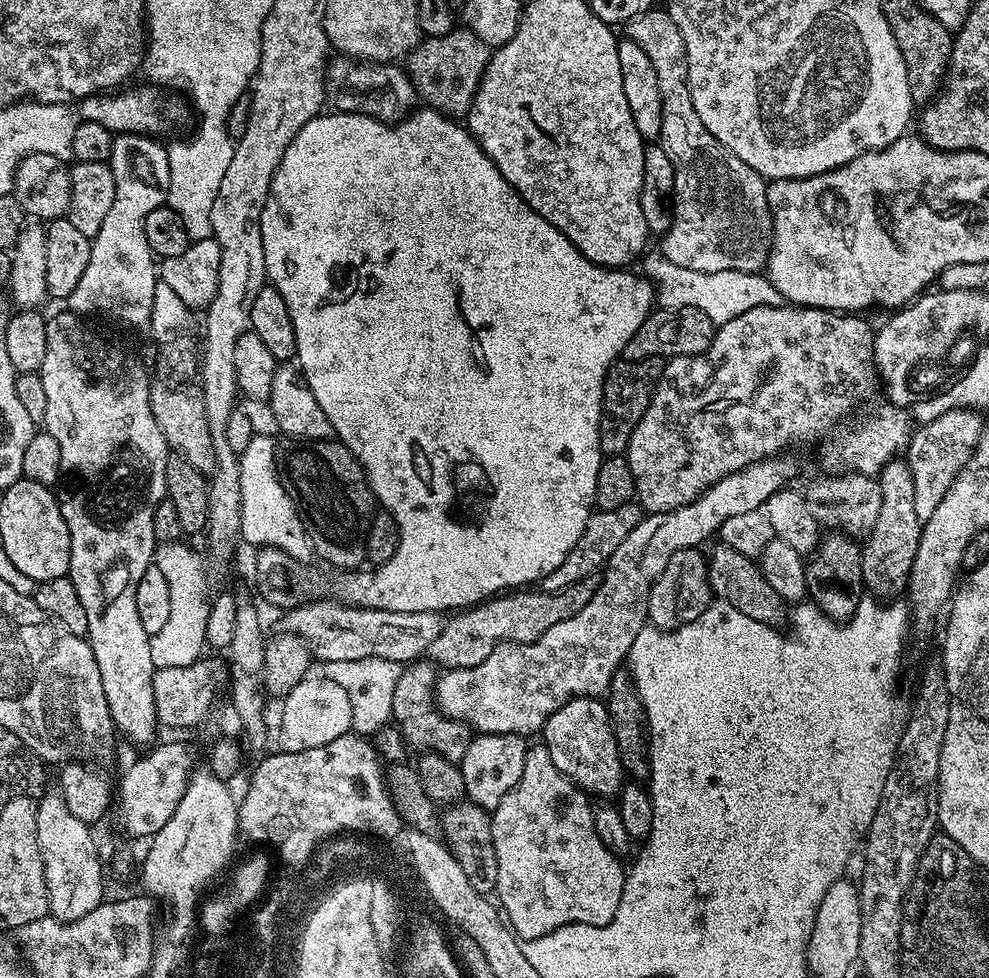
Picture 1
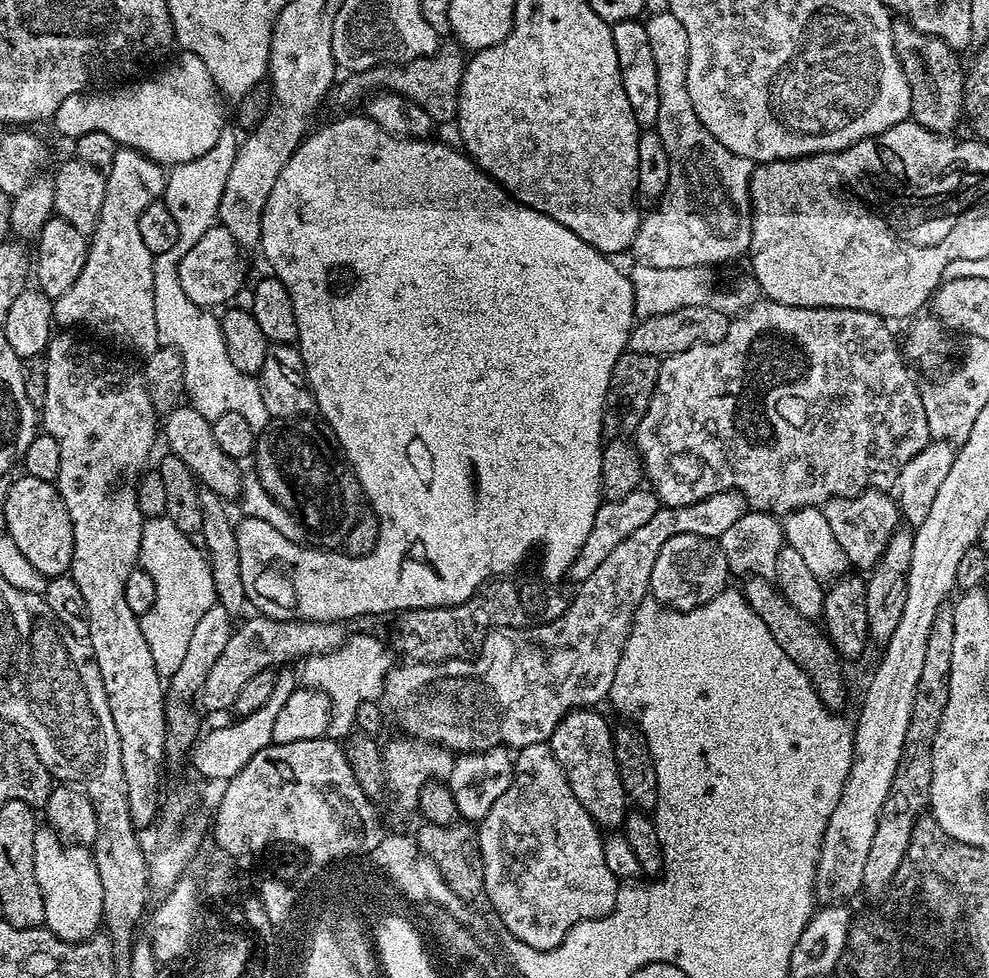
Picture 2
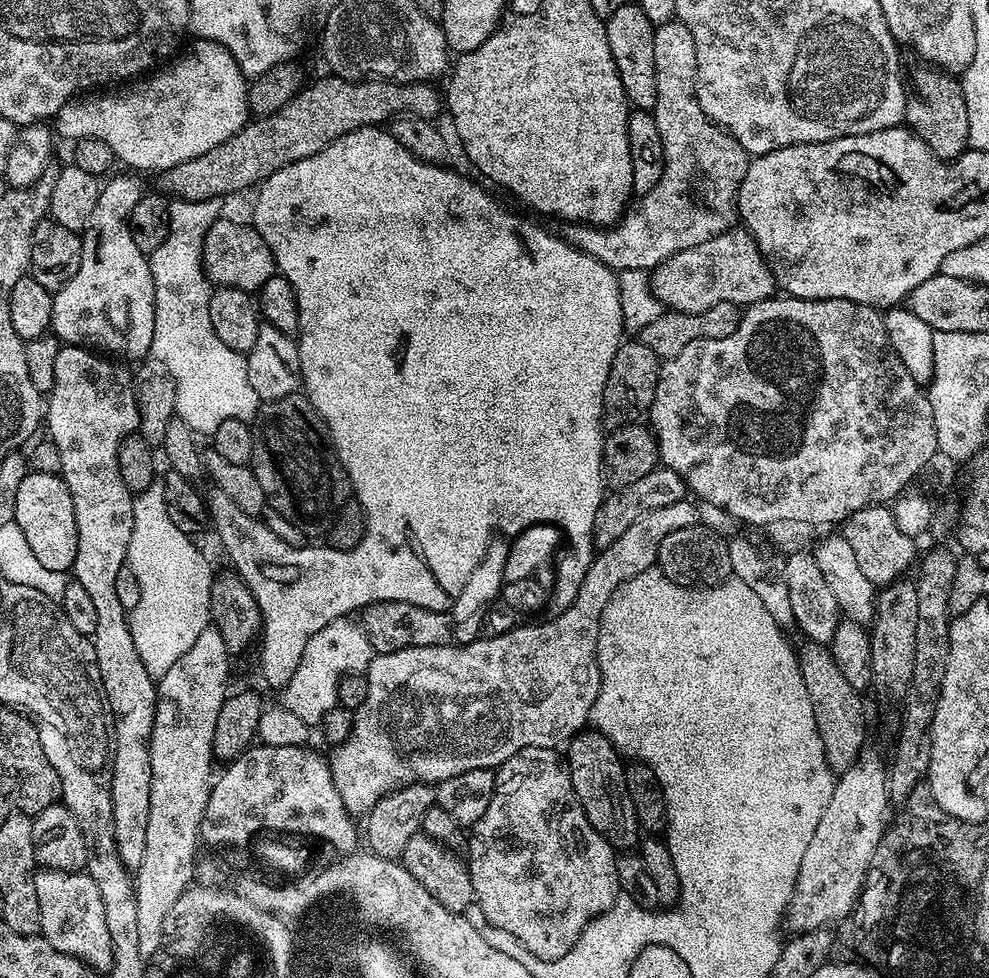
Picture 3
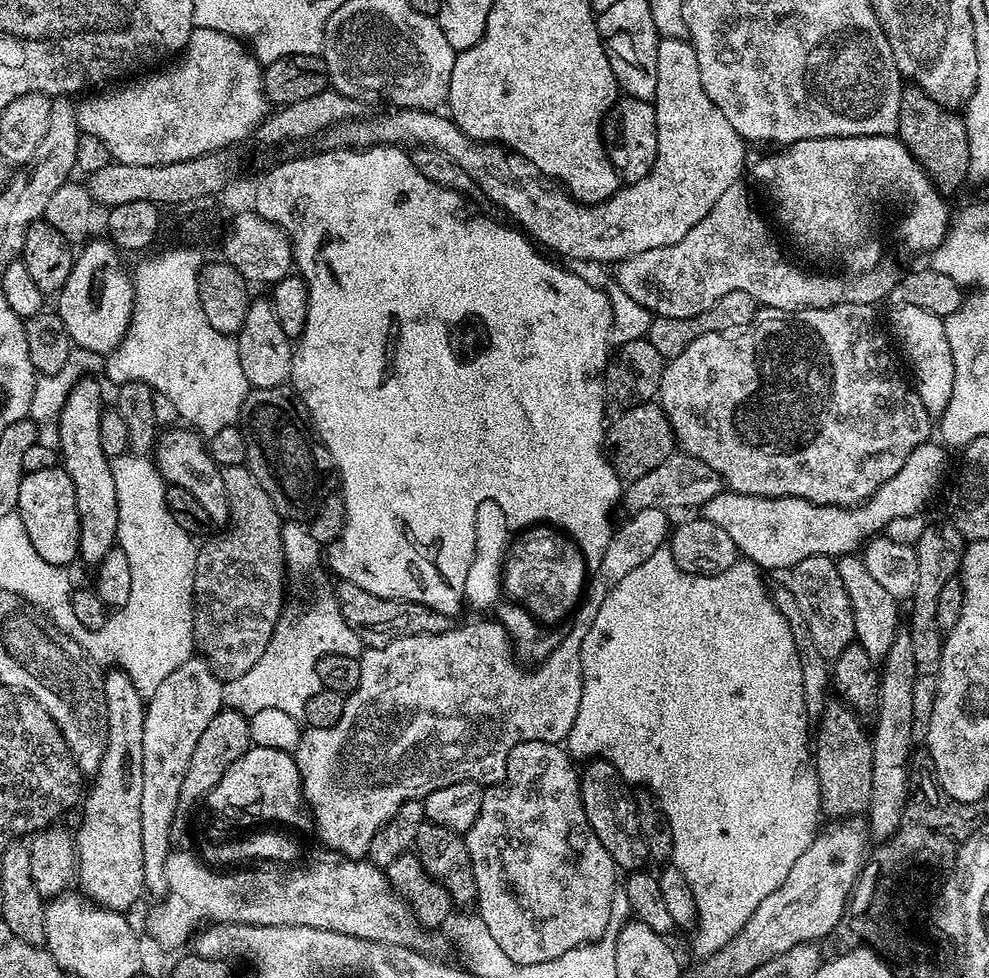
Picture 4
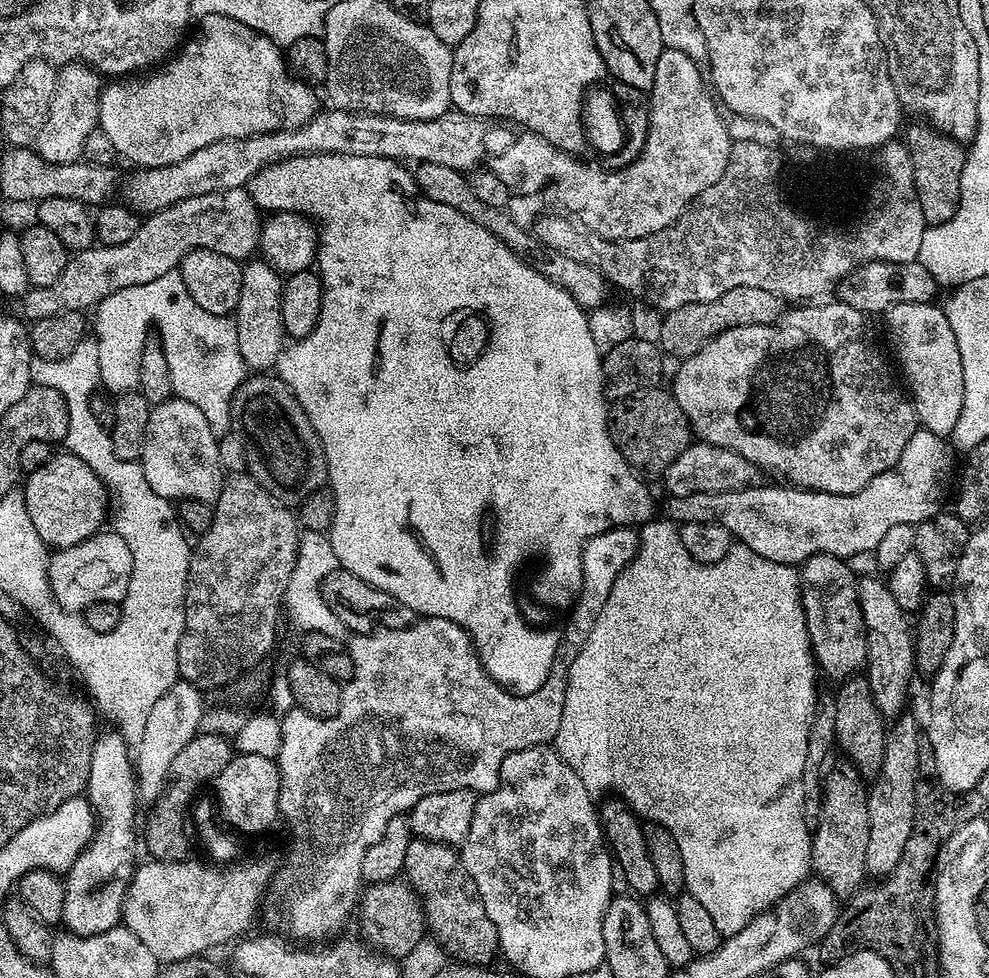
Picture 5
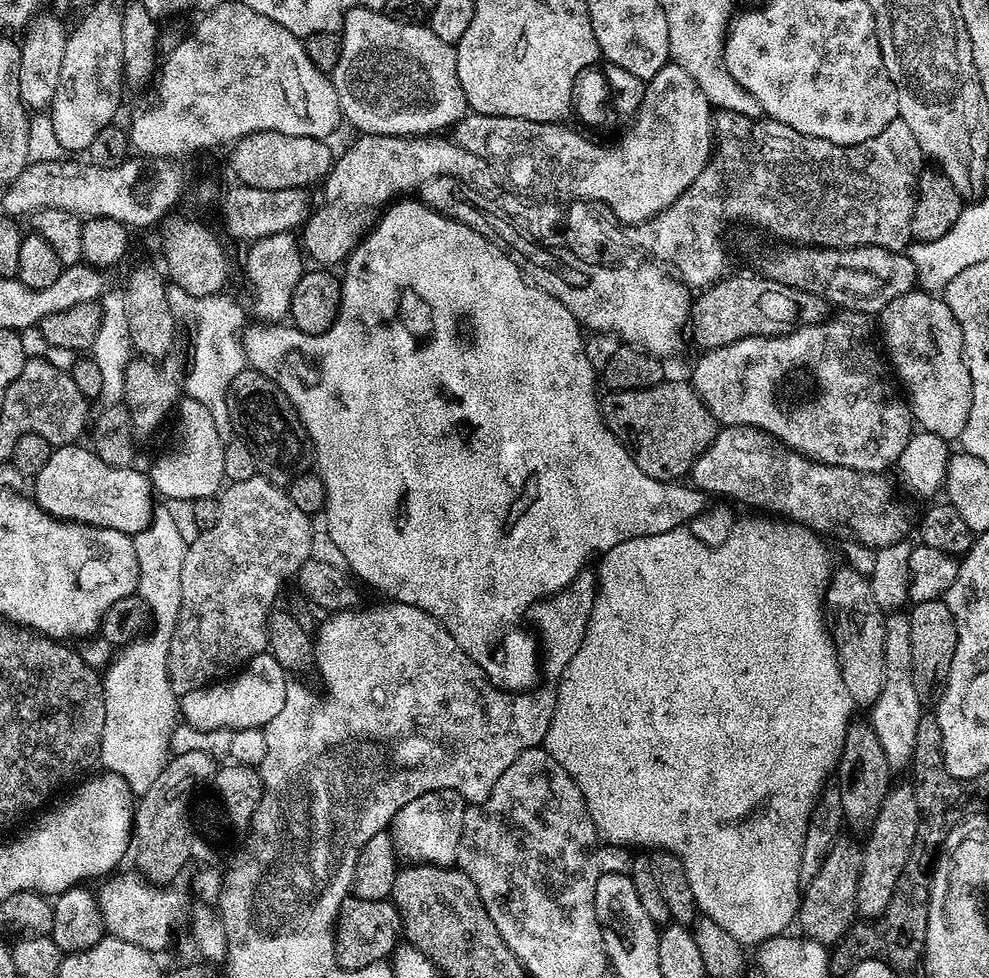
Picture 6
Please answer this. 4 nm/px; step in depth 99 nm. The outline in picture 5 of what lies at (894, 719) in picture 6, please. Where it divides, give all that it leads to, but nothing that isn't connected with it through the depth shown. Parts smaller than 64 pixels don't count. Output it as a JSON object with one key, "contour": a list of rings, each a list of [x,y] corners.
{"contour":[[[861,575],[856,589],[860,599],[860,609],[864,615],[864,629],[868,642],[866,679],[874,702],[879,706],[880,711],[889,717],[896,718],[905,711],[908,683],[911,682],[912,676],[914,677],[916,663],[914,628],[910,623],[909,613],[904,612],[902,606],[898,606],[894,594],[890,594],[887,583],[881,577],[879,580],[876,576]]]}

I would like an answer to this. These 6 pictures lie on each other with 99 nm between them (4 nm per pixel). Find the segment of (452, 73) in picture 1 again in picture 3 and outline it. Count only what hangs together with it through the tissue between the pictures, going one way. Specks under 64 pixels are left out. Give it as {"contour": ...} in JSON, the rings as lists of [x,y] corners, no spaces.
{"contour":[[[325,74],[321,80],[316,80],[312,85],[301,91],[284,107],[282,112],[275,112],[273,116],[261,116],[253,119],[238,130],[226,142],[214,146],[214,150],[206,150],[198,158],[190,158],[178,166],[168,168],[159,173],[159,191],[164,194],[173,192],[171,195],[178,200],[211,200],[219,201],[219,196],[228,196],[231,192],[240,192],[243,188],[255,189],[264,183],[264,179],[282,166],[290,166],[302,158],[310,158],[310,154],[318,154],[330,142],[342,138],[359,128],[374,128],[387,125],[398,116],[417,116],[423,120],[435,121],[436,115],[442,112],[442,92],[436,89],[437,85],[432,82],[423,84],[396,84],[393,80],[378,80],[365,78],[362,80],[347,80],[341,76]]]}

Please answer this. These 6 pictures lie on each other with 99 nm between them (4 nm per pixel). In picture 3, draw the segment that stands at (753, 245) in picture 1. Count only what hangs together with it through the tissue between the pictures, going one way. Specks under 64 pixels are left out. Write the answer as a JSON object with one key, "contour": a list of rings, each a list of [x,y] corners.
{"contour":[[[673,18],[656,28],[654,66],[658,86],[654,115],[658,122],[658,130],[662,134],[664,147],[664,169],[662,178],[658,178],[658,186],[654,186],[650,194],[639,197],[611,226],[572,224],[565,227],[568,229],[563,229],[562,232],[569,244],[598,258],[598,262],[602,262],[617,273],[622,270],[653,270],[679,251],[698,246],[699,243],[728,231],[733,223],[732,216],[734,220],[736,196],[740,192],[742,178],[746,174],[750,159],[750,153],[729,132],[719,128],[696,101],[694,38],[681,20]]]}

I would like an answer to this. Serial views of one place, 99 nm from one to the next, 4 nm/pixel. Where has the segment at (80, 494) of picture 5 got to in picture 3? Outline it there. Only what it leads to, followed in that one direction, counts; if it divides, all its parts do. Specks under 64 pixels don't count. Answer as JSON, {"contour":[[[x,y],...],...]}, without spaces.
{"contour":[[[29,471],[22,478],[22,486],[18,486],[18,498],[14,506],[15,523],[22,530],[22,535],[30,545],[30,550],[46,566],[46,570],[58,570],[67,573],[72,567],[76,551],[78,550],[78,526],[74,522],[74,498],[70,498],[70,490],[66,486],[63,476],[54,474],[38,474]]]}

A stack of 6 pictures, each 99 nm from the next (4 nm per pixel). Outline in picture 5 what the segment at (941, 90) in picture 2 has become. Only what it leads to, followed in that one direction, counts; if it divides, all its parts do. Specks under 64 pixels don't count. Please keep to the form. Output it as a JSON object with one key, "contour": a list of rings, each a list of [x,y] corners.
{"contour":[[[912,122],[903,133],[903,143],[908,145],[908,153],[912,159],[912,173],[916,179],[917,200],[921,203],[922,214],[928,226],[941,224],[954,214],[960,205],[960,179],[966,155],[963,143],[939,132],[927,122]]]}

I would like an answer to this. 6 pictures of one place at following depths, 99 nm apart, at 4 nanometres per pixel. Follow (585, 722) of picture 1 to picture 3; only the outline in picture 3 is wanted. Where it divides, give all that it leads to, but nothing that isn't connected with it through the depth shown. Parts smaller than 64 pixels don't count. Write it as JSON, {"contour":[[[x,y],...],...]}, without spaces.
{"contour":[[[581,730],[567,741],[566,767],[574,794],[594,830],[606,838],[616,850],[632,850],[642,839],[642,829],[634,814],[634,802],[626,790],[625,761],[610,741],[601,732]]]}

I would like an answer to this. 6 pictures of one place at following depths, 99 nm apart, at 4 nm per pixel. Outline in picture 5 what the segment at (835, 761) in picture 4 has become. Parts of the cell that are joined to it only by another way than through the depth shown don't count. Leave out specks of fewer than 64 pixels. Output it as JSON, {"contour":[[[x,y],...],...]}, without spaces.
{"contour":[[[837,763],[823,781],[820,819],[811,833],[811,871],[831,886],[837,898],[851,897],[865,883],[868,870],[866,845],[870,843],[870,814],[865,777],[861,776],[857,765],[843,763]]]}

